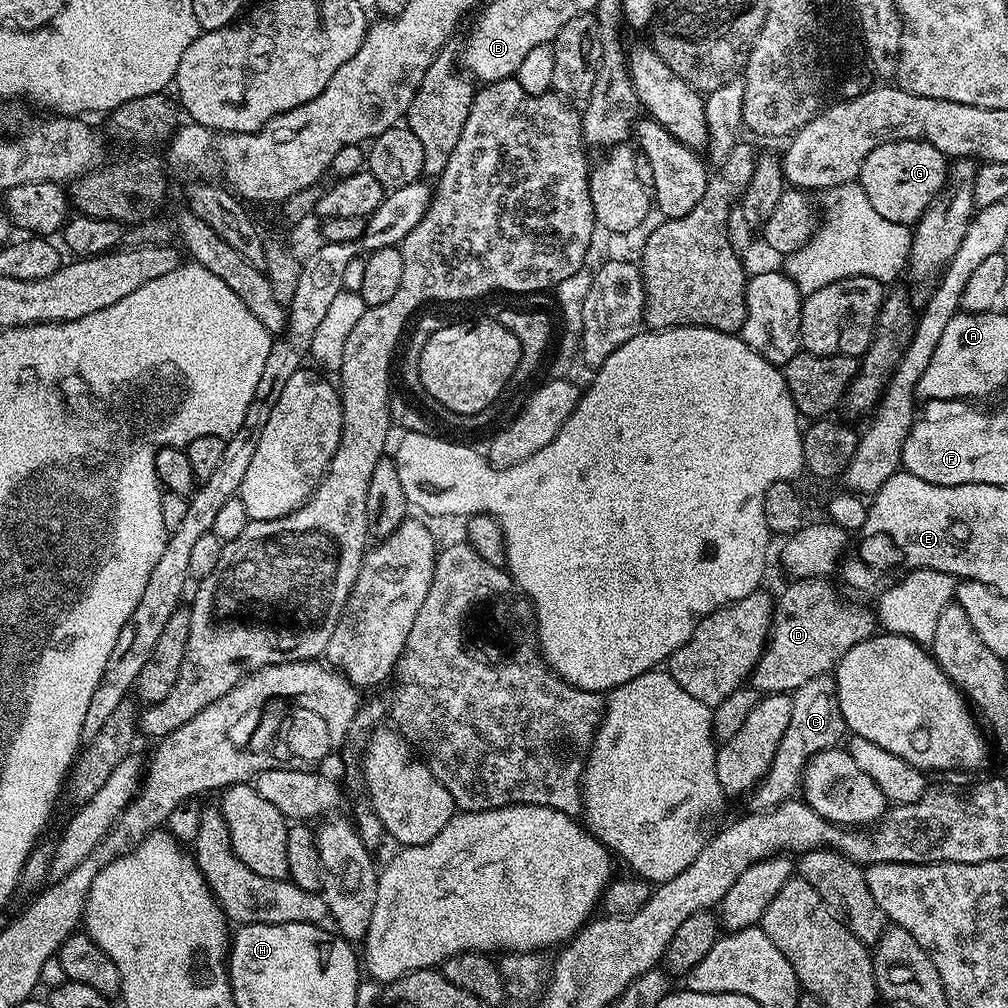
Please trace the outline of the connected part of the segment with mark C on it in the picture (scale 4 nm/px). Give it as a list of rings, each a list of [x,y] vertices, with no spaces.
[[[831,675],[810,678],[810,682],[798,686],[791,697],[790,726],[786,726],[786,734],[782,734],[782,742],[778,742],[778,750],[774,750],[770,770],[750,796],[751,807],[756,810],[771,810],[793,799],[801,791],[804,768],[810,757],[827,748],[837,747],[846,736],[842,710],[838,706],[836,682]]]

